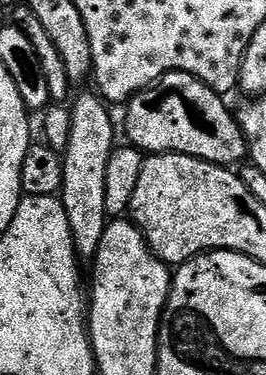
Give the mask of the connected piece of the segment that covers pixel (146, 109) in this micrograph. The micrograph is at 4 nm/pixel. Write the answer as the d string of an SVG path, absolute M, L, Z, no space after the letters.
M165 73L155 85L150 85L144 91L140 91L137 95L130 98L126 109L126 133L130 136L129 144L135 149L141 149L150 155L157 155L160 153L179 153L180 155L188 155L195 157L201 161L207 161L213 165L225 165L227 167L238 167L247 160L248 150L246 147L246 137L242 134L242 127L238 124L235 114L230 113L230 109L225 105L223 94L212 91L200 79L196 79L187 73Z

